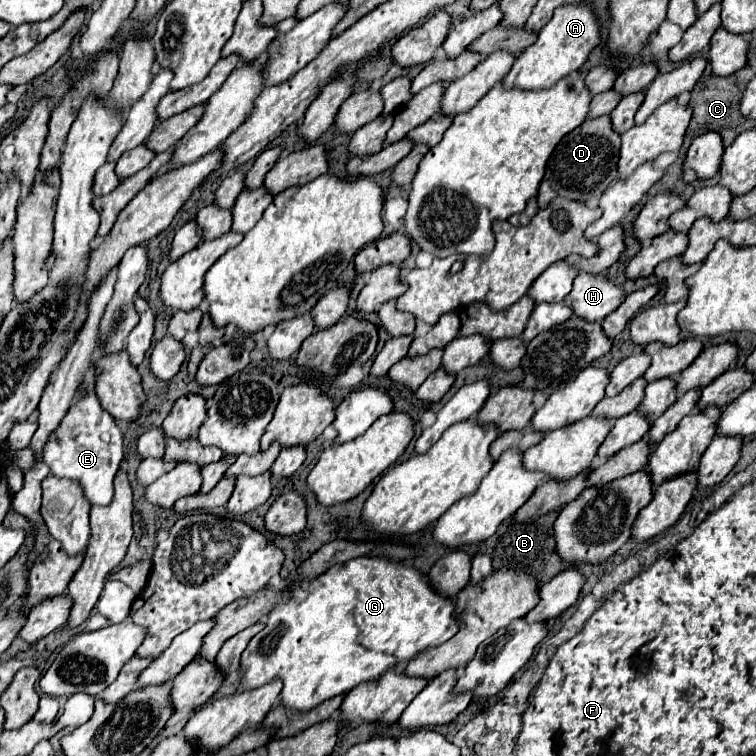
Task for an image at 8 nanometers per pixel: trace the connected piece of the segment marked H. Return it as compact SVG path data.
M579 272L573 290L567 294L565 304L573 310L575 316L587 322L601 322L623 302L623 292L611 284L603 274L591 276Z

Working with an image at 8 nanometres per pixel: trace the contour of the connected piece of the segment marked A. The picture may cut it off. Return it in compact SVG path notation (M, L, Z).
M585 2L581 4L569 4L569 6L559 6L553 14L553 18L541 28L537 42L531 44L525 52L521 52L513 68L503 80L505 88L517 88L517 90L545 90L555 86L561 78L569 76L571 72L579 70L589 52L599 44L599 24L593 14L593 8L587 6Z

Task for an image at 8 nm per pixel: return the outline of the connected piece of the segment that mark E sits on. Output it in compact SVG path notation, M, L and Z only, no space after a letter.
M93 390L77 392L77 400L59 422L59 428L45 442L41 458L51 468L53 476L75 480L91 506L111 504L113 476L123 460L123 434L115 418L101 408Z

